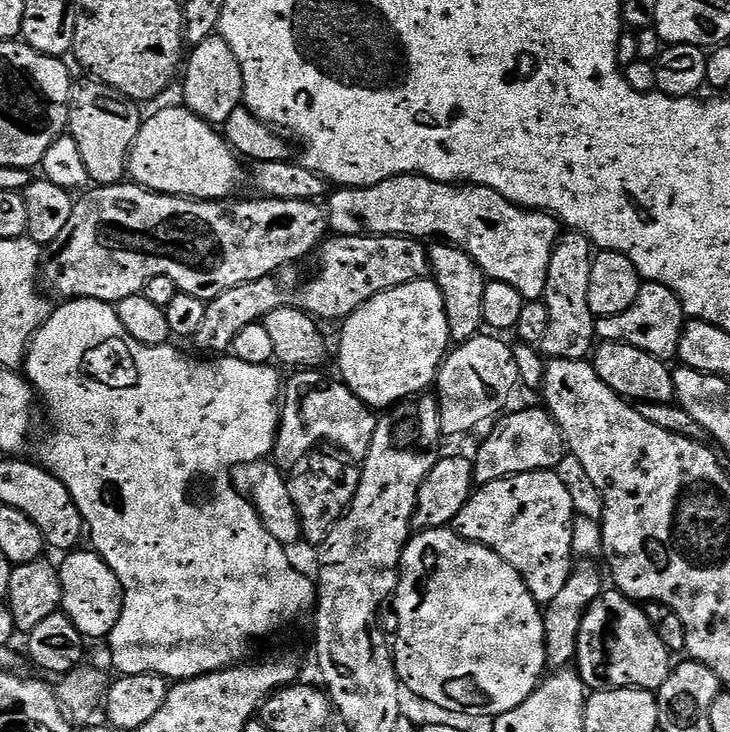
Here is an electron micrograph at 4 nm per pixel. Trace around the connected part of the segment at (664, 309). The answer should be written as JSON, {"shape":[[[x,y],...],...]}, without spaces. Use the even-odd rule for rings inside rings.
{"shape":[[[644,282],[641,283],[638,298],[634,298],[634,306],[630,306],[630,310],[597,319],[596,335],[601,341],[622,342],[626,346],[634,346],[634,350],[642,350],[654,358],[672,362],[677,359],[676,351],[685,323],[684,303],[678,294],[661,284]]]}

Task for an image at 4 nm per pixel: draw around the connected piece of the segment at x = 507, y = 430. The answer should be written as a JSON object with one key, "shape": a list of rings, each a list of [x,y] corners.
{"shape":[[[537,406],[524,408],[521,412],[511,412],[491,425],[492,433],[481,442],[480,449],[477,450],[476,456],[474,455],[472,478],[477,485],[489,484],[504,476],[517,476],[523,472],[551,472],[558,466],[558,462],[562,462],[566,454],[562,430],[547,408]]]}

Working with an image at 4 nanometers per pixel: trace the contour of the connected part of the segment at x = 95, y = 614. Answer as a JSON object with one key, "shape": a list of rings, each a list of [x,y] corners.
{"shape":[[[73,550],[59,561],[60,581],[62,582],[62,602],[64,615],[74,622],[74,626],[89,641],[103,641],[118,626],[118,618],[124,605],[124,591],[118,582],[118,574],[106,566],[106,562],[94,550],[80,552]]]}

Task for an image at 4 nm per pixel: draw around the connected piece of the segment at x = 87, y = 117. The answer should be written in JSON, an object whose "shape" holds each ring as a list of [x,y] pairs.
{"shape":[[[95,78],[73,83],[68,132],[78,142],[82,162],[86,162],[89,181],[93,185],[119,184],[128,170],[128,155],[140,133],[142,115],[137,101],[115,92],[109,84],[102,84]]]}

